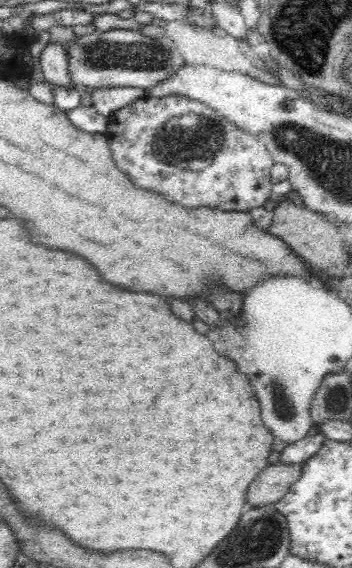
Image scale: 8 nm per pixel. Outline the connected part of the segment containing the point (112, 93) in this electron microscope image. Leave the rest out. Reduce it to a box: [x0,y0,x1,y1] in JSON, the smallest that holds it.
[90,87,145,116]

